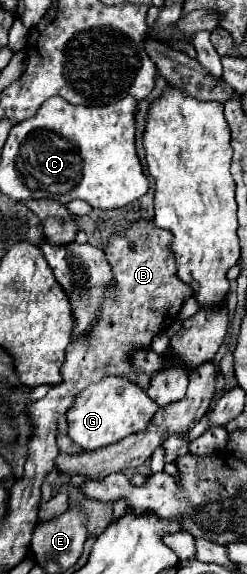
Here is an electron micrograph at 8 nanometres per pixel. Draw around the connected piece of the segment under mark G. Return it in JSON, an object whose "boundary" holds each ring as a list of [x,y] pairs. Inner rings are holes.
{"boundary":[[[106,377],[94,385],[88,385],[84,391],[76,395],[74,405],[66,413],[68,435],[84,451],[94,451],[146,429],[156,411],[158,405],[150,401],[144,389],[140,389],[138,385],[134,385],[124,377]]]}

